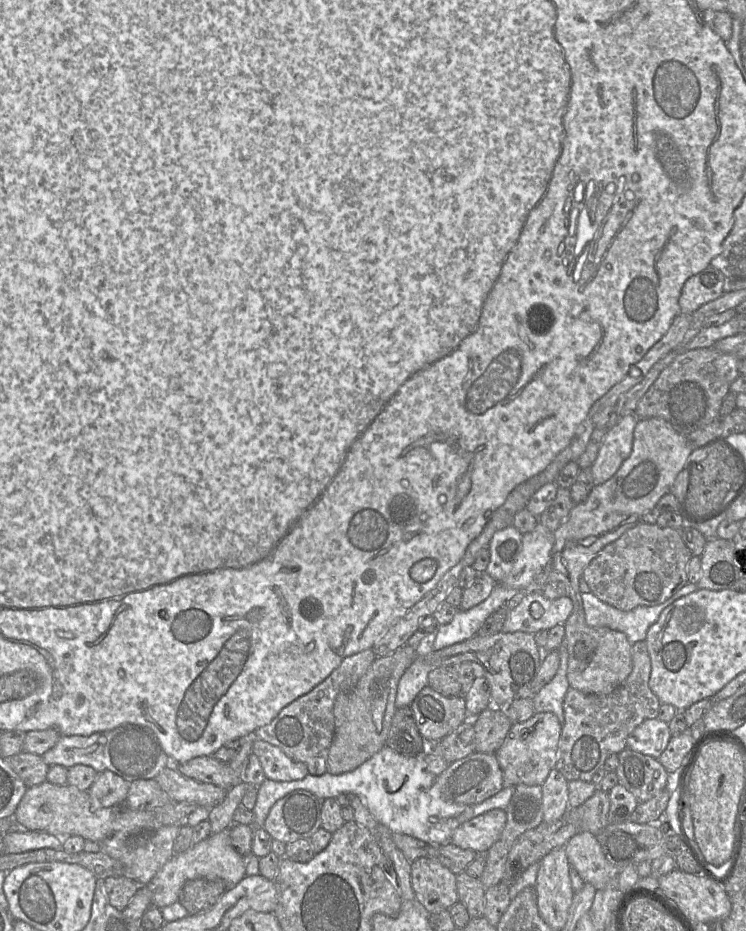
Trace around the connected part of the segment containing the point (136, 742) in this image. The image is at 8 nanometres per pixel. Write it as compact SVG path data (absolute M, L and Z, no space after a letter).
M123 724L112 730L96 732L89 736L61 736L53 748L42 756L50 767L62 765L67 769L75 765L87 765L97 773L109 770L129 783L136 780L154 779L163 769L171 765L155 732L147 726Z

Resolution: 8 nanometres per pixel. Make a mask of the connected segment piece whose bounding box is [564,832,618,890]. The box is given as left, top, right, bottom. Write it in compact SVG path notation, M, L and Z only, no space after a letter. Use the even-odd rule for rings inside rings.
M579 832L571 837L564 846L564 850L569 865L576 870L584 883L591 884L596 890L606 888L611 879L615 878L618 873L605 858L596 836L590 832Z

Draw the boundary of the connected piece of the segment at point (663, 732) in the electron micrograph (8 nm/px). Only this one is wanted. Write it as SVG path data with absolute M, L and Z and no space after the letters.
M653 718L645 720L632 731L626 740L626 748L658 759L670 738L668 723Z

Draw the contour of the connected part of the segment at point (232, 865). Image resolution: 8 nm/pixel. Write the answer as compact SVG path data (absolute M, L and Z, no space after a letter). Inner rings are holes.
M231 828L211 834L205 840L194 843L190 848L174 855L145 885L152 893L152 907L164 908L176 901L184 884L193 879L222 880L226 889L235 887L246 876L245 858L232 846Z

